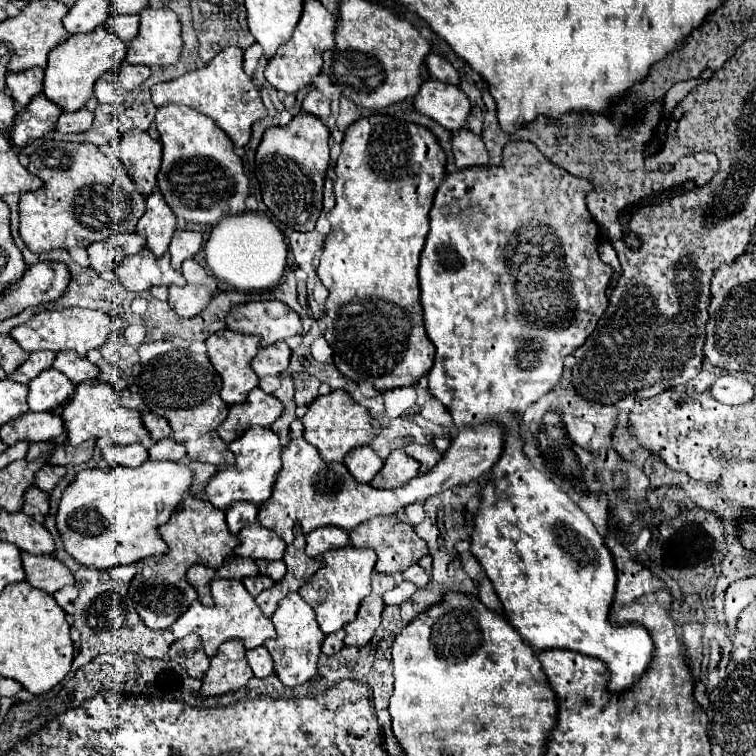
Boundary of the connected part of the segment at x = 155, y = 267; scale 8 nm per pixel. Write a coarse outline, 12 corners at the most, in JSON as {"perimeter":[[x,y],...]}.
{"perimeter":[[147,247],[127,255],[115,271],[121,285],[141,293],[153,285],[185,283]]}

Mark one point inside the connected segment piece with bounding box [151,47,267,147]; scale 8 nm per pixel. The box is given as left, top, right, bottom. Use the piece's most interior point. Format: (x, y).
(221, 90)

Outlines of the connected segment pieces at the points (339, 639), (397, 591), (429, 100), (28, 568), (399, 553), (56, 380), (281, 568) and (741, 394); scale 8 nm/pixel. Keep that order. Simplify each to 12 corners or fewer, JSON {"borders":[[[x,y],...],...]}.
{"borders":[[[343,629],[325,635],[323,653],[333,655],[343,647]],[[403,581],[383,595],[385,605],[401,605],[417,591],[415,583]],[[429,79],[415,109],[459,131],[471,107],[459,87]],[[23,553],[25,581],[55,593],[75,585],[53,555]],[[387,515],[349,531],[353,547],[375,549],[375,571],[403,573],[427,543]],[[57,369],[29,381],[31,411],[57,409],[75,387]],[[259,559],[259,573],[273,581],[285,575],[283,561]],[[721,375],[709,391],[719,403],[741,405],[755,397],[753,385]]]}

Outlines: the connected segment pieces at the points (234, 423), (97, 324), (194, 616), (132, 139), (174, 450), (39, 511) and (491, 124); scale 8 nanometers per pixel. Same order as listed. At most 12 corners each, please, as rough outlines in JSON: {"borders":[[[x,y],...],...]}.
{"borders":[[[255,387],[229,407],[217,435],[231,443],[253,425],[269,427],[283,403]],[[53,309],[11,329],[27,351],[99,349],[121,319]],[[213,579],[213,607],[193,601],[171,625],[209,657],[231,637],[247,649],[277,635],[237,579]],[[147,131],[119,137],[119,159],[135,189],[157,185],[161,143]],[[167,437],[149,447],[149,459],[181,461],[187,453]],[[39,487],[23,495],[23,513],[43,517],[49,511],[49,495]],[[485,91],[487,113],[481,139],[489,151],[489,165],[499,165],[502,151],[513,137],[505,135],[495,117],[495,101]]]}

